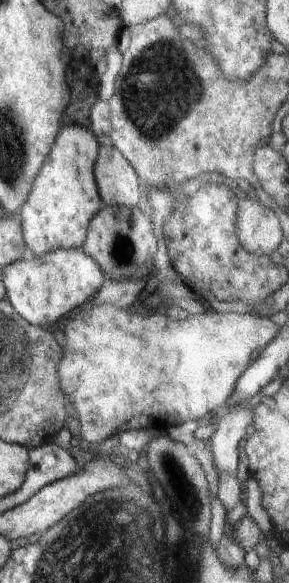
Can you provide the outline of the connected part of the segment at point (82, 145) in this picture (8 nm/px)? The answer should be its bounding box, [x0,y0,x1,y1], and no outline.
[17,125,102,257]

